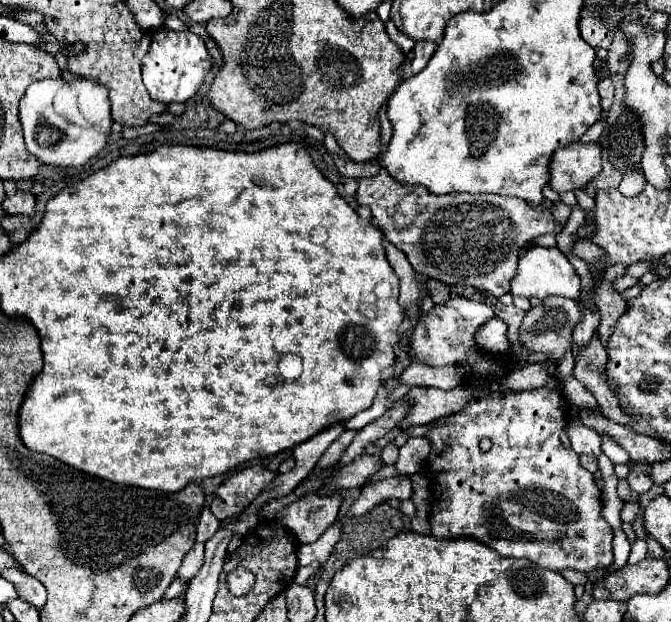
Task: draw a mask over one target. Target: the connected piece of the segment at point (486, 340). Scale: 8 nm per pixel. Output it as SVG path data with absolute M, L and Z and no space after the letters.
M493 317L491 321L487 321L487 323L483 323L479 327L479 333L475 335L475 341L485 351L491 351L491 353L507 353L507 349L509 349L507 325L501 319Z

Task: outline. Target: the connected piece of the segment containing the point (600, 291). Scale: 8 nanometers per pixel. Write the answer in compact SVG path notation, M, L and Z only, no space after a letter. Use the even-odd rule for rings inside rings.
M599 283L595 287L595 305L599 307L601 313L601 323L599 323L599 339L607 349L607 341L609 335L613 333L613 327L617 323L617 319L627 311L627 301L623 299L623 295L619 291L615 291L611 287L611 283Z

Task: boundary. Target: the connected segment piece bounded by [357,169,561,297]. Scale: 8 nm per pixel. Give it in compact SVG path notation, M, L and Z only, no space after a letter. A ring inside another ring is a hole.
M387 169L369 179L357 179L357 201L369 205L385 239L401 249L411 267L447 285L469 285L493 297L509 293L521 247L545 233L561 231L549 209L533 209L523 199L501 195L431 195L421 185L405 187Z

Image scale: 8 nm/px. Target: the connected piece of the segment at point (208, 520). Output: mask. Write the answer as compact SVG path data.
M203 509L201 519L199 519L199 525L197 525L197 541L205 543L209 537L215 535L215 531L219 529L219 525L221 525L219 519L215 519L209 509Z

